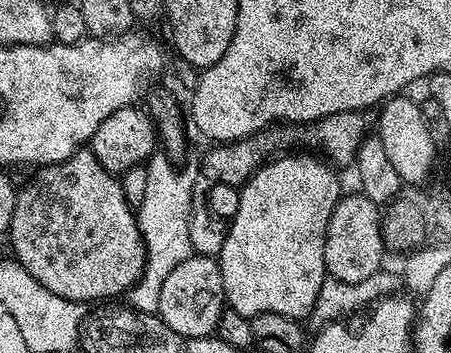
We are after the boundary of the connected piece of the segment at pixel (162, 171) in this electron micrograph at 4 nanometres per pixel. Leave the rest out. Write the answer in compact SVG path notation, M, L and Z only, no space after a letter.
M155 153L150 156L145 164L147 185L143 201L136 207L138 228L146 246L146 264L142 276L134 282L134 286L128 292L128 303L133 310L149 315L157 312L160 305L160 289L167 280L168 273L192 254L188 237L192 183L189 183L173 165L175 164L165 154Z

